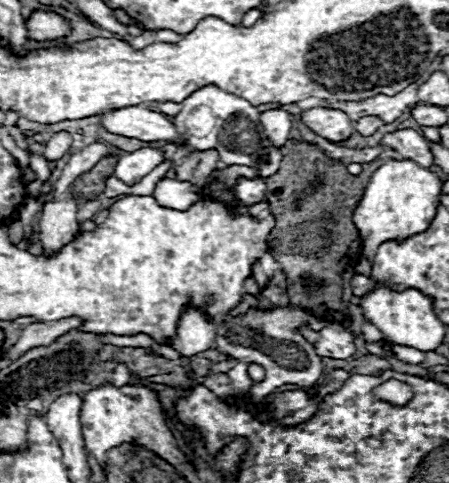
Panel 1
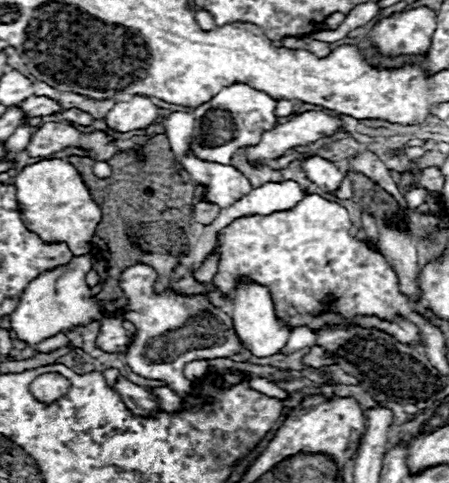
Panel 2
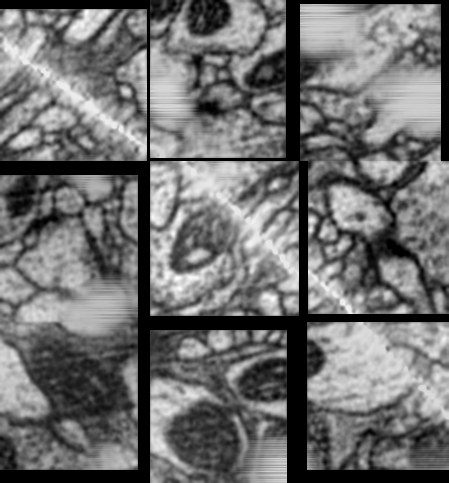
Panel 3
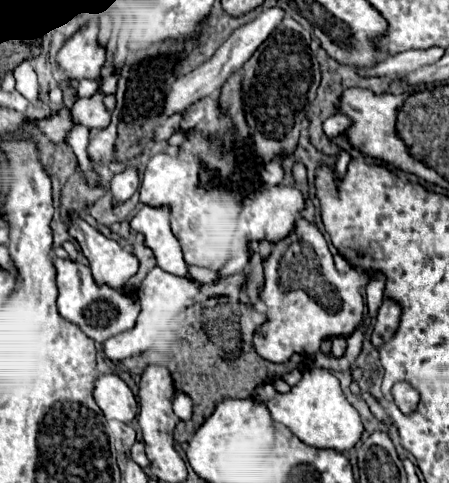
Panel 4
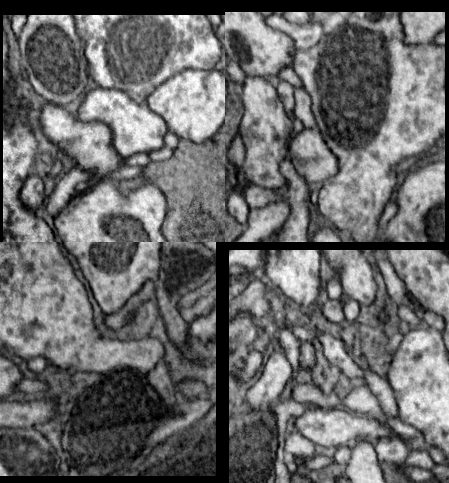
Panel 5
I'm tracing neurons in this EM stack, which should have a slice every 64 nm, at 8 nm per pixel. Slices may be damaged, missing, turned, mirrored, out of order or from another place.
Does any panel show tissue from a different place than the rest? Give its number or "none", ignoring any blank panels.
3

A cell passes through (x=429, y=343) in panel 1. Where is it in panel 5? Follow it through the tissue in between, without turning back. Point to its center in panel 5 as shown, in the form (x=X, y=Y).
(x=137, y=130)

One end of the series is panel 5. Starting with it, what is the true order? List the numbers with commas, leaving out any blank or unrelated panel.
5, 4, 2, 1

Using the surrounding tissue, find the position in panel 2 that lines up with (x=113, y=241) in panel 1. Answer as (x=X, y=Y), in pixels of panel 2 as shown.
(x=337, y=244)

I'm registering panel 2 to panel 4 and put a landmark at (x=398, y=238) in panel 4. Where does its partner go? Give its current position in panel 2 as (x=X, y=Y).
(x=201, y=428)

